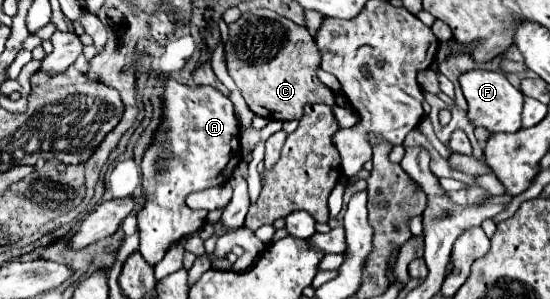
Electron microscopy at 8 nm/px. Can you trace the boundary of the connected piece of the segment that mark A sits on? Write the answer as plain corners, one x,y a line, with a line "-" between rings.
163,78
163,116
161,122
153,134
151,144
143,152
141,170
143,170
143,198
145,204
137,212
137,230
141,236
139,252
145,256
149,264
157,264
167,248
181,240
187,234
199,232
205,224
207,210
191,210
185,204
185,198
193,192
201,192
213,186
219,186
227,182
233,174
233,168
241,162
241,150
239,150
239,120
235,116
233,102
223,96
213,86
187,86
177,82
175,78

